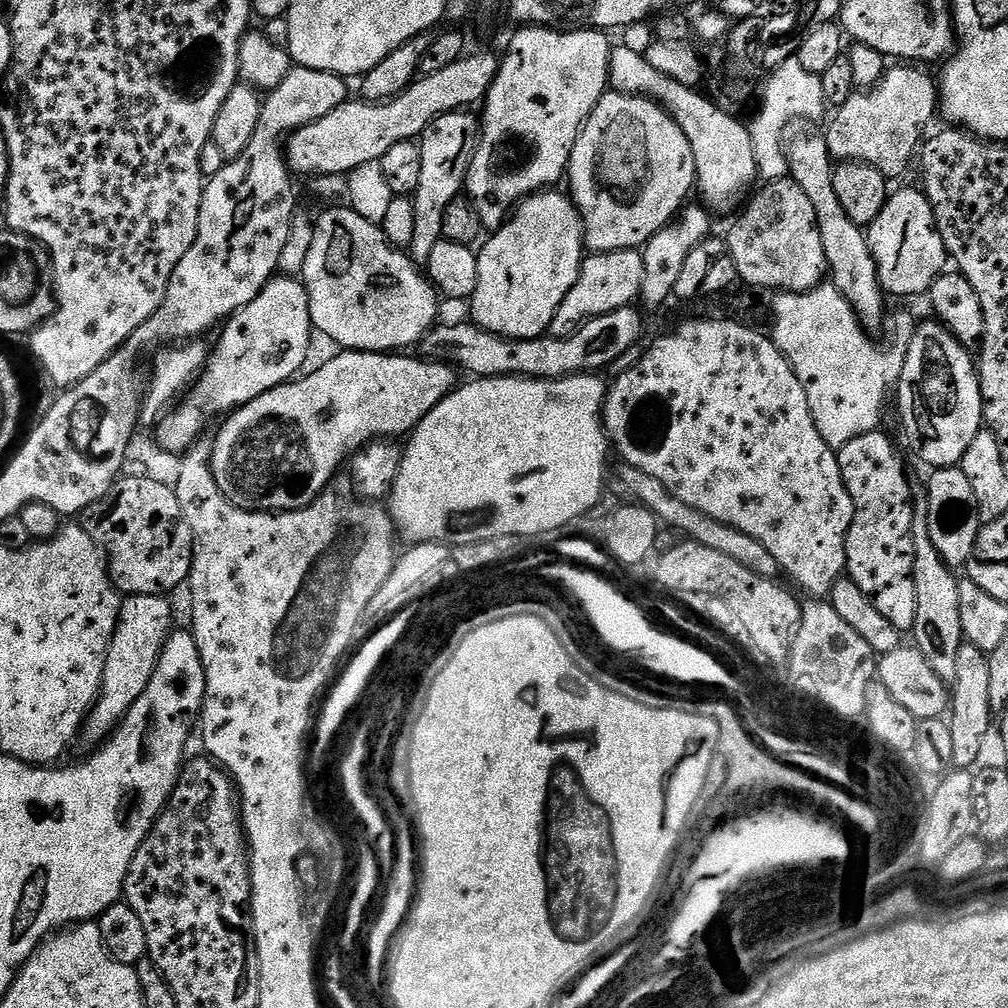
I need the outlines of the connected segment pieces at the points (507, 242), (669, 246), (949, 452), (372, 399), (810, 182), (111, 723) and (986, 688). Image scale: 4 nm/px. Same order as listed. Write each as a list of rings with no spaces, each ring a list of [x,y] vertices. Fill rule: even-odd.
[[[545,190],[524,197],[508,219],[489,235],[492,237],[483,241],[484,249],[479,249],[478,286],[470,301],[471,319],[487,332],[505,336],[507,340],[533,340],[535,336],[545,335],[558,306],[562,306],[562,298],[566,298],[570,286],[578,282],[586,255],[584,223],[571,195],[564,193],[563,196],[556,191],[560,190]]]
[[[704,206],[692,207],[685,207],[671,224],[666,225],[658,234],[654,234],[654,238],[650,238],[642,249],[644,269],[640,300],[645,309],[660,308],[668,299],[670,301],[673,299],[678,278],[682,275],[682,266],[686,263],[690,250],[694,250],[696,246],[713,235],[713,213]]]
[[[931,322],[932,324],[924,324],[915,329],[911,340],[908,341],[908,353],[904,359],[902,366],[902,374],[900,375],[900,383],[894,392],[894,400],[900,403],[900,420],[904,423],[904,436],[908,439],[908,444],[912,447],[912,452],[924,464],[929,464],[929,469],[935,470],[938,468],[955,468],[960,463],[960,459],[966,454],[966,450],[970,446],[970,442],[974,442],[974,438],[985,427],[984,422],[984,399],[982,398],[982,390],[980,389],[980,374],[978,371],[977,361],[970,353],[964,349],[964,340],[958,337],[944,327],[939,322]]]
[[[383,352],[339,353],[317,372],[301,375],[287,384],[254,398],[227,417],[224,429],[214,436],[212,473],[218,490],[234,506],[250,512],[293,512],[313,504],[329,487],[340,467],[365,444],[385,438],[407,437],[422,418],[457,387],[457,369],[435,364],[413,354]]]
[[[823,135],[804,136],[801,140],[794,141],[792,145],[789,143],[786,155],[787,175],[798,186],[802,186],[806,198],[810,198],[810,203],[814,205],[818,234],[822,234],[822,250],[826,250],[830,283],[846,298],[846,302],[850,302],[865,332],[877,334],[876,332],[883,330],[884,315],[888,312],[887,306],[884,305],[886,293],[884,287],[880,285],[878,266],[874,262],[874,254],[868,245],[865,229],[850,222],[846,210],[842,210],[842,202],[838,202],[838,194],[834,194],[832,177],[834,161]]]
[[[167,595],[123,597],[116,629],[106,654],[106,666],[100,683],[100,695],[97,696],[96,703],[93,704],[92,711],[89,712],[82,729],[83,739],[88,739],[92,746],[99,745],[116,731],[117,724],[124,719],[124,715],[130,710],[130,706],[134,706],[134,702],[138,702],[142,690],[146,690],[146,686],[150,686],[150,678],[154,674],[156,663],[162,654],[162,646],[167,642],[168,635],[174,631],[172,604],[168,600],[171,599]]]
[[[965,643],[958,650],[958,670],[950,688],[950,738],[954,741],[952,764],[957,769],[973,767],[981,753],[986,732],[994,727],[994,713],[990,706],[990,662],[988,653],[978,650],[978,646]]]

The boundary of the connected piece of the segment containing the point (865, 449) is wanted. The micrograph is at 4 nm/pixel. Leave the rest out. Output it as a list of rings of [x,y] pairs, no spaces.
[[[877,430],[854,438],[845,448],[839,449],[840,473],[846,490],[856,507],[852,525],[846,538],[847,579],[853,580],[874,602],[878,614],[891,622],[901,634],[911,633],[914,618],[918,618],[918,594],[914,594],[914,538],[912,537],[912,488],[908,485],[908,472],[904,469],[904,460],[896,449],[896,444],[884,433]]]

